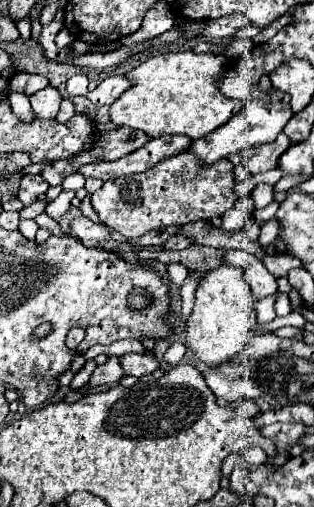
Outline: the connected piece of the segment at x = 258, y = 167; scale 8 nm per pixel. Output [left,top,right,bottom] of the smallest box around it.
[242,134,290,174]

